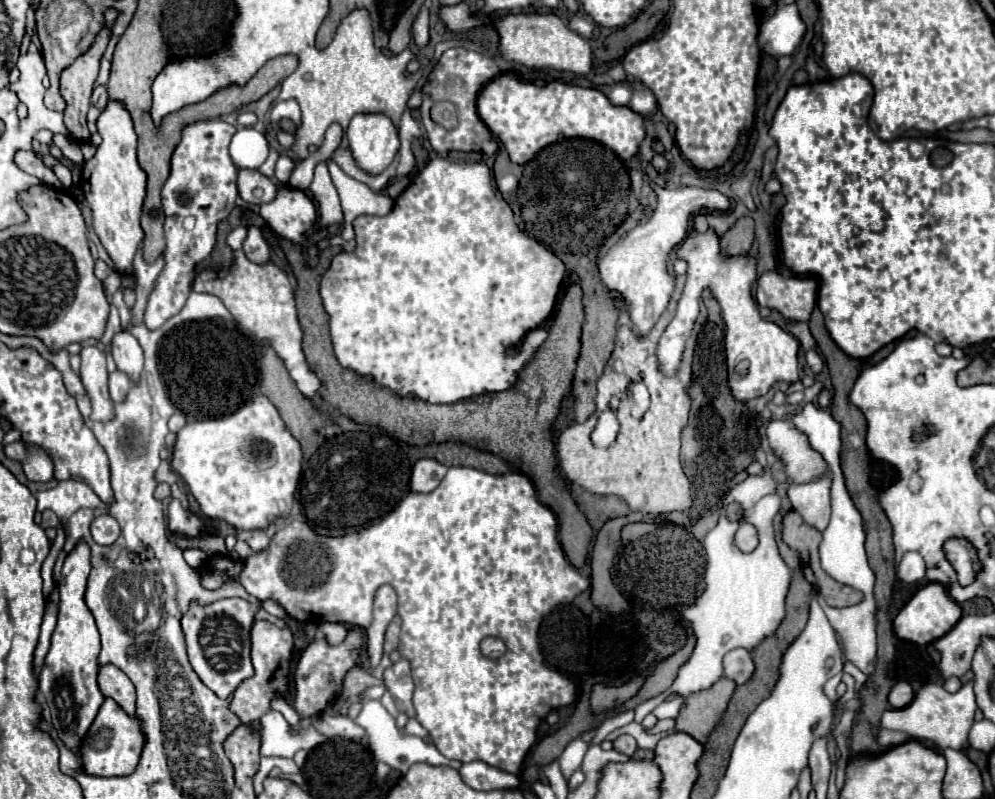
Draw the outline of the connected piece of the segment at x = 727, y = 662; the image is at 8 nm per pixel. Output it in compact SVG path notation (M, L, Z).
M736 648L724 656L724 676L734 680L736 684L744 684L752 676L752 672L754 672L754 662L748 650Z

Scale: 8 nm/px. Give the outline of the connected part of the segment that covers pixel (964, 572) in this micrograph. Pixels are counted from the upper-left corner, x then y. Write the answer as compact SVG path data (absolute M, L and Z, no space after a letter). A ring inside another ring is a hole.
M948 540L944 546L946 558L958 572L958 582L962 586L970 584L974 580L974 574L978 570L978 558L972 546L966 540Z

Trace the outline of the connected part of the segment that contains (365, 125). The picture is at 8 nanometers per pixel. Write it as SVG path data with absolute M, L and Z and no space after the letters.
M356 114L348 126L350 152L370 174L382 172L398 154L398 130L386 114Z

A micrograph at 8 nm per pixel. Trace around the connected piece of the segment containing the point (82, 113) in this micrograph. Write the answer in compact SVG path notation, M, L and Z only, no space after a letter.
M108 8L104 12L104 28L98 32L94 44L90 46L90 50L86 50L86 54L78 56L68 68L62 70L60 74L60 94L62 98L66 100L66 110L64 110L64 122L66 122L66 128L70 132L70 136L74 140L82 140L82 142L88 142L90 134L88 134L88 128L86 128L86 112L88 112L88 106L90 106L90 94L92 94L92 88L96 84L96 76L99 73L100 61L102 54L108 46L108 40L112 36L112 26L118 18L118 12L114 8Z

